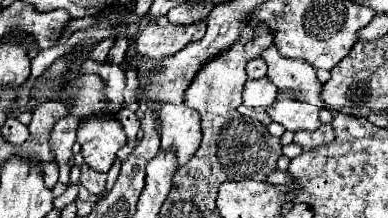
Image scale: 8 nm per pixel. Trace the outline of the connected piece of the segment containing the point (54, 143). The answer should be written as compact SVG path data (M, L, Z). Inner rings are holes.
M72 115L60 119L50 134L50 146L56 154L56 161L59 165L59 181L65 185L70 184L69 174L71 167L68 164L74 155L72 145L76 141L76 132L80 118Z

